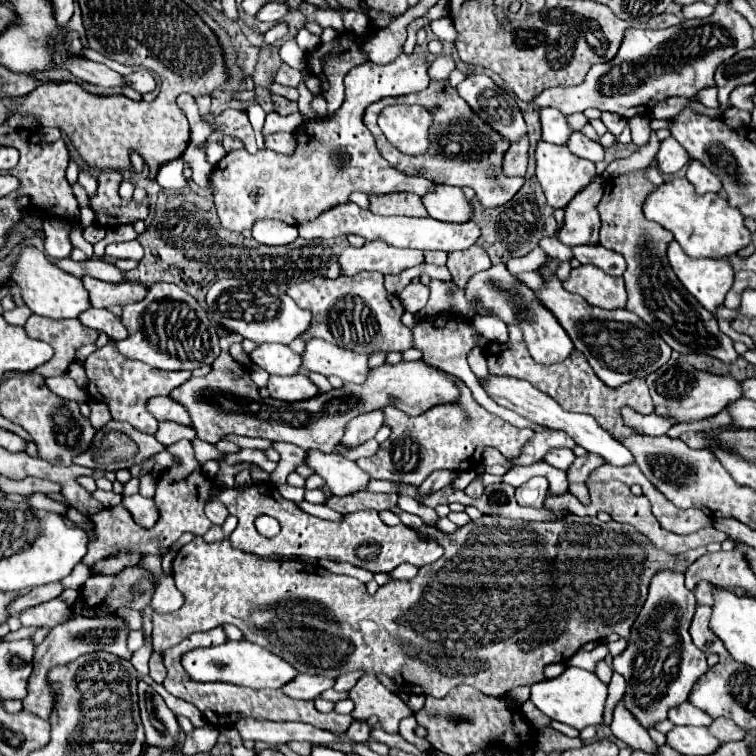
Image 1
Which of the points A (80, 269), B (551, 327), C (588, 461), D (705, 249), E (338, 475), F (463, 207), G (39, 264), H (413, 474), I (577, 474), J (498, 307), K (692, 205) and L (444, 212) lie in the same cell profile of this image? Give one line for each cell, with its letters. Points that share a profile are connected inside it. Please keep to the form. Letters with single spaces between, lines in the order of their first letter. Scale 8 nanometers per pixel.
A
B J
C I
D K
E
F L
G
H

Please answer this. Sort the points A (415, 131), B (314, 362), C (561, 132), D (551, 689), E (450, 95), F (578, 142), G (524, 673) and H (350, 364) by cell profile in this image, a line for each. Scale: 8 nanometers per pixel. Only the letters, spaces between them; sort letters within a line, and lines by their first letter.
A
B H
C
D
E
F
G

